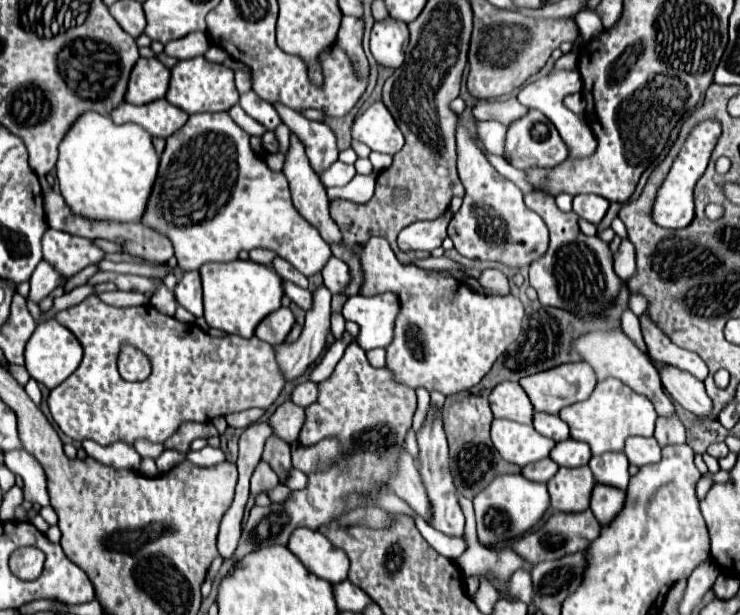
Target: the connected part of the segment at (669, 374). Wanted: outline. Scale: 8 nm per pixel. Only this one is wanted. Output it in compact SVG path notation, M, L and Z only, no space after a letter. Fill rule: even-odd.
M665 366L661 370L661 382L669 392L669 396L691 414L699 418L707 418L711 414L713 402L707 396L703 382L693 378L689 372L683 372L673 366Z

